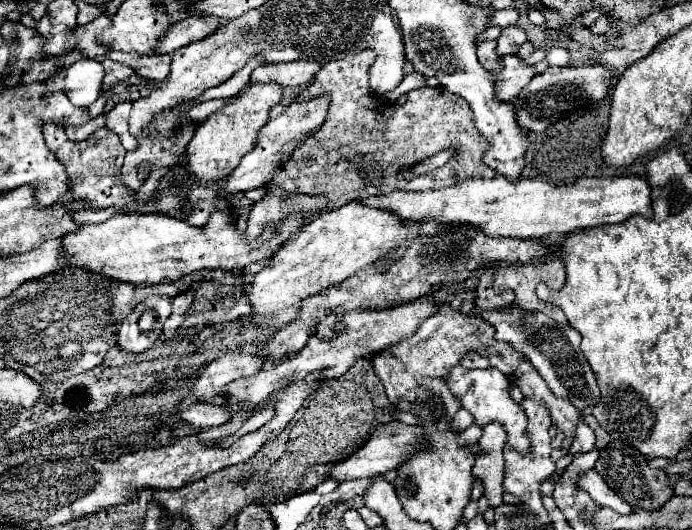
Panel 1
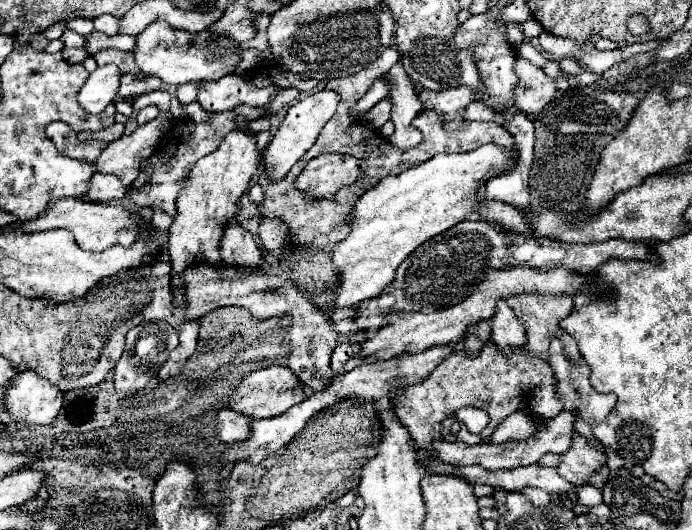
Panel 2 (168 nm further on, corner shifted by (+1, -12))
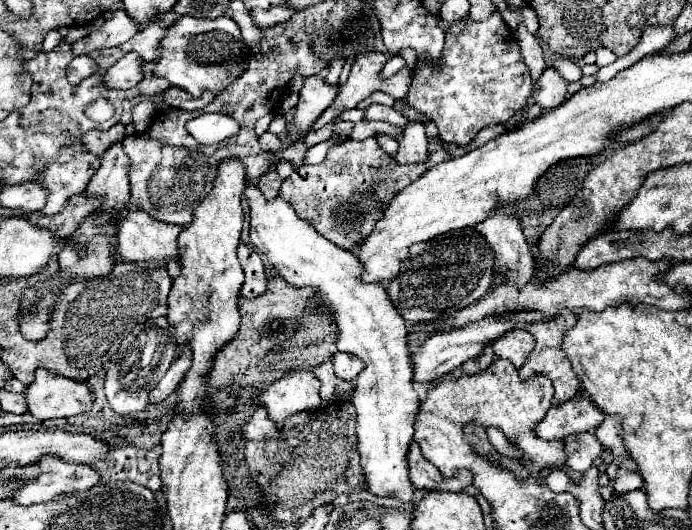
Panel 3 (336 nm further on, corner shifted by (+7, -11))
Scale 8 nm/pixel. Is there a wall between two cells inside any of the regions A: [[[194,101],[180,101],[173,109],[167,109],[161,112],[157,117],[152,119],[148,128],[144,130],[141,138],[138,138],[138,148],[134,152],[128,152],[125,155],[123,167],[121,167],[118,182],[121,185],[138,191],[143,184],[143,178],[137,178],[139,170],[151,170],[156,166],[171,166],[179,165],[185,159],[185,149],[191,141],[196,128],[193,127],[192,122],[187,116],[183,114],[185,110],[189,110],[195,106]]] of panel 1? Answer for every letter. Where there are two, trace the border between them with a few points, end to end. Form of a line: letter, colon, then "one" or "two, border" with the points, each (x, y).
A: one

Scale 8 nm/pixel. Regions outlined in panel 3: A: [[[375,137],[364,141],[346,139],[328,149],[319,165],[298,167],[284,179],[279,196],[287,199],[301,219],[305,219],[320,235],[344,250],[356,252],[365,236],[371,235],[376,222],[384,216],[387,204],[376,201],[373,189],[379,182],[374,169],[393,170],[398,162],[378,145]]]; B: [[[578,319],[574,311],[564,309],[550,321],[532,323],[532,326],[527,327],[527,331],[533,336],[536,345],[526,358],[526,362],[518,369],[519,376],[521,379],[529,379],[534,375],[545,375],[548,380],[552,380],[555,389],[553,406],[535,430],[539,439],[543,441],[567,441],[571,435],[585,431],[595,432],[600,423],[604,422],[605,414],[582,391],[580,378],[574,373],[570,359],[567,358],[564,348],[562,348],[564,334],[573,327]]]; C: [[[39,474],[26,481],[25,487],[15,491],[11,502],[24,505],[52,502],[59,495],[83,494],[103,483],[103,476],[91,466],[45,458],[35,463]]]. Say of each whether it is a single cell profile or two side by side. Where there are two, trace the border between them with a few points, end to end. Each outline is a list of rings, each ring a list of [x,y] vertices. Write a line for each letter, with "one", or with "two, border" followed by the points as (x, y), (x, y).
A: one
B: two, border (581, 391), (567, 400), (553, 406)
C: one

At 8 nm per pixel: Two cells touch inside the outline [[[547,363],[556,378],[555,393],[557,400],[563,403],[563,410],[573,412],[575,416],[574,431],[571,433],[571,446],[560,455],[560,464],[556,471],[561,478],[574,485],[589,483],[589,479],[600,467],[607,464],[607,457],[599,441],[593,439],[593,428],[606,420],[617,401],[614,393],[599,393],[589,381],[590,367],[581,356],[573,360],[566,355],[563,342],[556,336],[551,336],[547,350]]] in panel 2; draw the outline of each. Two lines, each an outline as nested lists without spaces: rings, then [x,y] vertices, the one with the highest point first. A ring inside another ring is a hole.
[[[551,336],[549,340],[549,348],[547,350],[547,363],[550,365],[556,378],[555,393],[557,400],[563,403],[563,410],[573,412],[575,416],[574,431],[589,439],[590,444],[598,450],[602,450],[599,441],[593,439],[593,428],[606,420],[617,401],[614,393],[599,393],[592,387],[589,381],[590,367],[586,365],[581,356],[577,360],[573,360],[566,355],[563,342],[556,336]]]
[[[578,432],[571,433],[571,446],[560,455],[556,471],[561,478],[574,485],[589,483],[589,479],[600,467],[607,464],[603,450],[590,444],[589,439]]]

